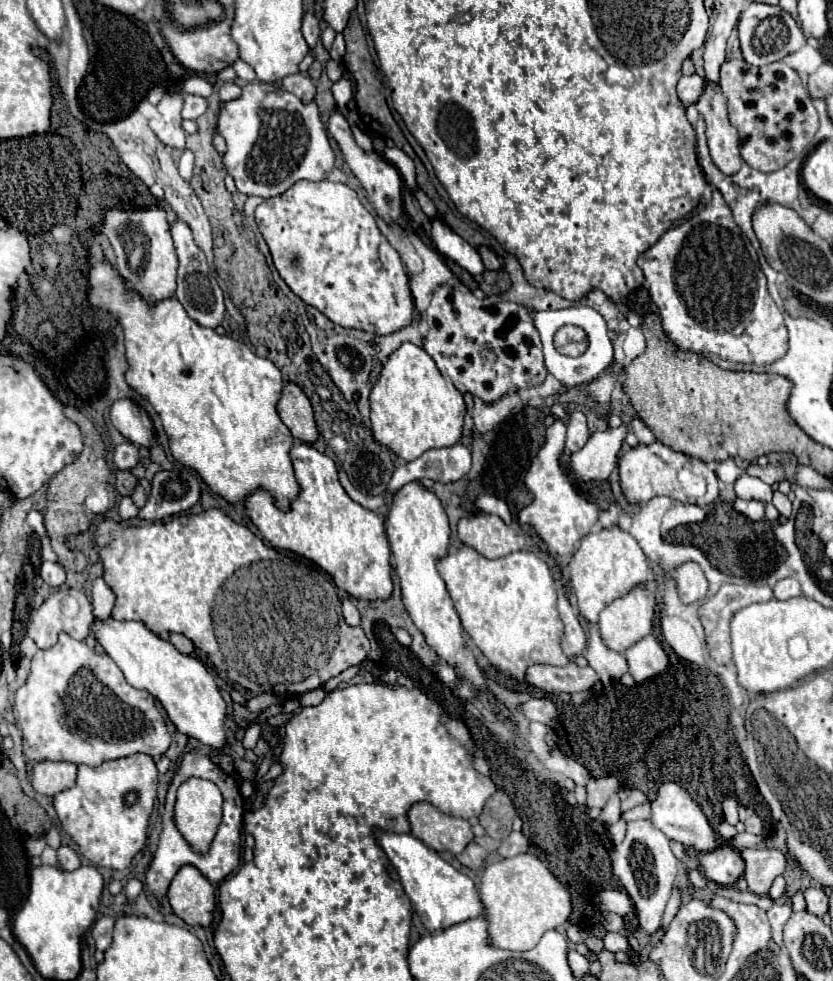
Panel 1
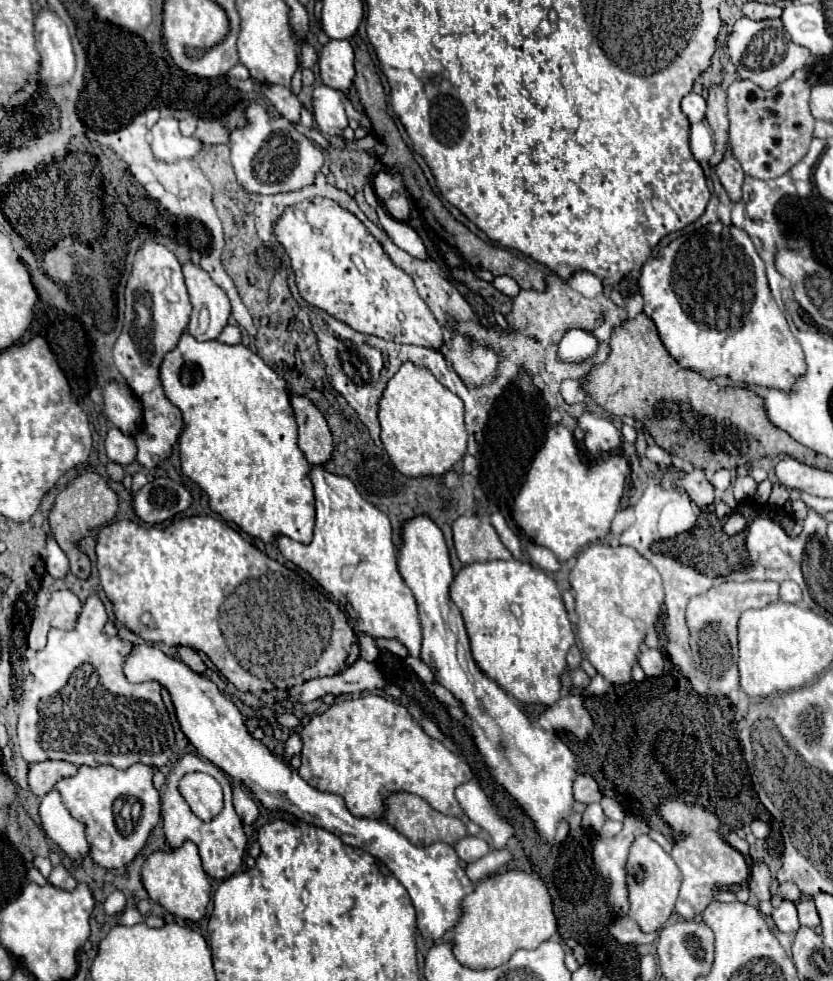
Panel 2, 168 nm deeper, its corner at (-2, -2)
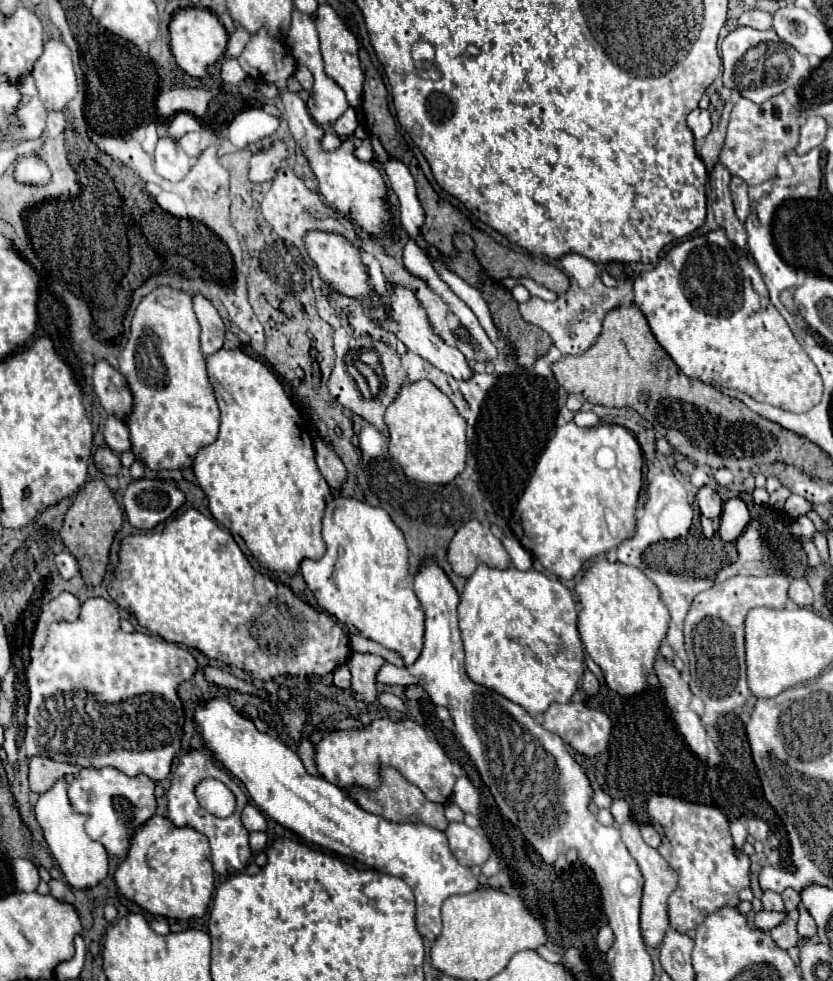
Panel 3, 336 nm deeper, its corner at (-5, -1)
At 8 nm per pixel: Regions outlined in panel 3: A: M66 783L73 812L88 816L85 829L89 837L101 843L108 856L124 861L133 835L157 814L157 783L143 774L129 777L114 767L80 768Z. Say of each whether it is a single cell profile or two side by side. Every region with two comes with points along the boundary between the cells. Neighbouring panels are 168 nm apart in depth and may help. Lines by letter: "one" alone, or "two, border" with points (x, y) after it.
A: one

